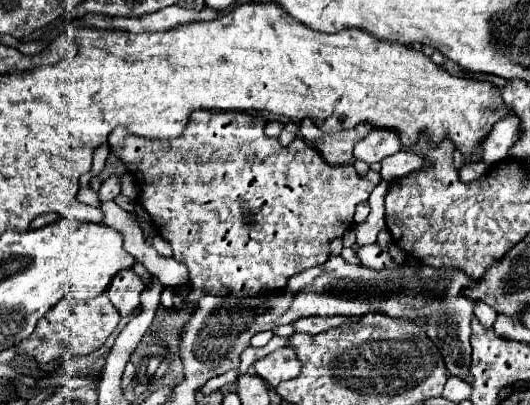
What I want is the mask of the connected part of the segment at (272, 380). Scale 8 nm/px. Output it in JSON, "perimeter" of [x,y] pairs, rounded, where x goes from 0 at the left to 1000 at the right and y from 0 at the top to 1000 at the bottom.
{"perimeter":[[[526,859],[526,864],[511,869],[508,879],[485,889],[477,899],[477,909],[489,933],[504,938],[519,958],[526,943],[557,933],[568,914],[568,899],[560,894],[560,879],[553,874],[553,864]]]}

